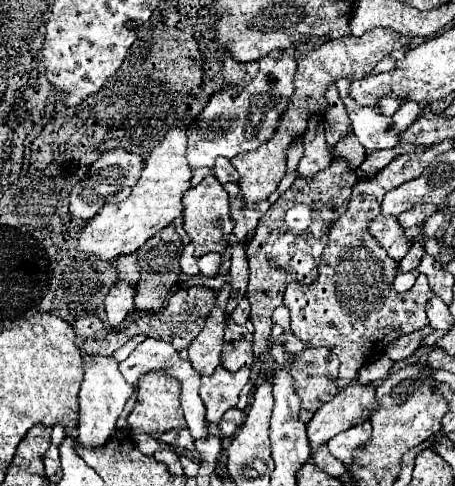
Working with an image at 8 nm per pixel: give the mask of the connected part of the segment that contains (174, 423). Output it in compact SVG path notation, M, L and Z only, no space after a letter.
M148 371L138 381L138 395L136 405L132 413L128 415L128 423L132 427L132 433L148 433L148 435L160 435L172 429L186 427L186 419L182 415L180 407L180 381L172 379L170 375L164 375L164 371Z

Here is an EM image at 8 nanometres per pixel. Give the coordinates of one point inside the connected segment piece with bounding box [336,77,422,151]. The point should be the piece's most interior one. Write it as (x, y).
(375, 131)

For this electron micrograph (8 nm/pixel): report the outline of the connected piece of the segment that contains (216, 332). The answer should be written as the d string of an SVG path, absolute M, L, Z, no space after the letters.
M226 283L218 291L218 299L214 309L210 311L204 329L188 347L190 363L200 375L212 375L214 369L220 365L220 351L224 343L224 329L226 329L226 301L232 287Z

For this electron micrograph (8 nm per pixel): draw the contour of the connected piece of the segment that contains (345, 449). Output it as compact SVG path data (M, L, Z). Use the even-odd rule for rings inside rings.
M366 419L364 423L360 425L354 425L342 433L338 433L336 437L332 437L326 445L328 445L328 451L340 459L342 463L352 463L352 451L356 447L360 447L362 443L366 443L370 439L370 433L372 433L372 427L370 427L370 421Z

